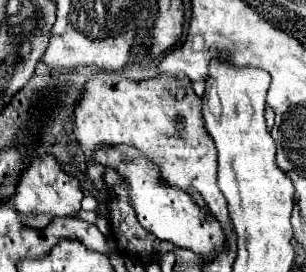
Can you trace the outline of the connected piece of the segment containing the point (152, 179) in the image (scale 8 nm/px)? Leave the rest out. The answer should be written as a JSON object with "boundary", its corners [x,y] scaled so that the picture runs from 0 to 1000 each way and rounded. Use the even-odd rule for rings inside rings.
{"boundary":[[[359,537],[333,559],[307,559],[307,581],[320,603],[366,610],[405,654],[418,654],[425,743],[444,772],[451,816],[477,846],[490,846],[516,882],[549,882],[569,904],[614,912],[660,941],[712,934],[732,912],[732,853],[725,853],[719,824],[686,787],[654,772],[654,757],[608,706],[562,691],[562,684],[529,691],[523,684],[529,654],[516,647],[516,618],[503,618],[503,603],[490,603],[477,588],[477,574],[464,574],[464,559],[451,559],[444,544],[425,544],[425,537]],[[431,654],[438,654],[438,669],[425,669]]]}

